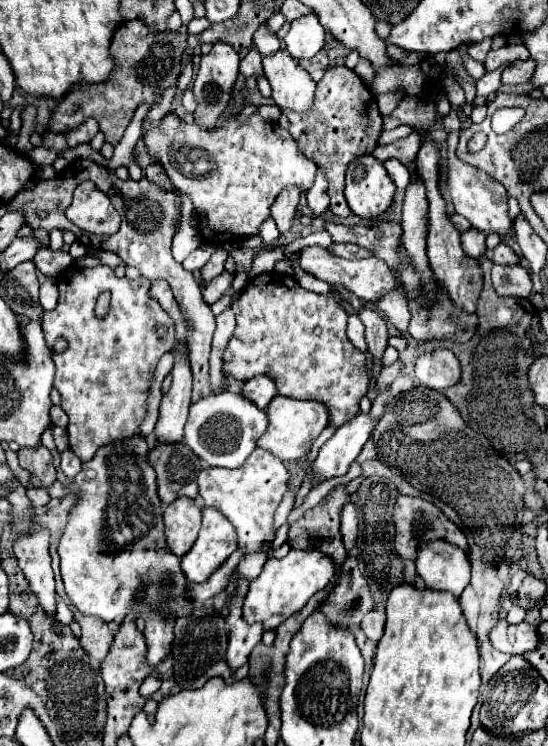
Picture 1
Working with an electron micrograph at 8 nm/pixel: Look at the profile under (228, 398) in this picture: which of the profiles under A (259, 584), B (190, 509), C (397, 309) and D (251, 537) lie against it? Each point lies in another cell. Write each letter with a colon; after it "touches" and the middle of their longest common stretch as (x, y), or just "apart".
A: apart
B: apart
C: apart
D: touches (237, 466)

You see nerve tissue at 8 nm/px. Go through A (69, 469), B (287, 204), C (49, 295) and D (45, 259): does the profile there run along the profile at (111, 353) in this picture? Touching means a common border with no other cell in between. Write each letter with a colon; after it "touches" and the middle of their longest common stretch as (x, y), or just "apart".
A: touches (76, 455)
B: apart
C: touches (57, 298)
D: touches (64, 269)

